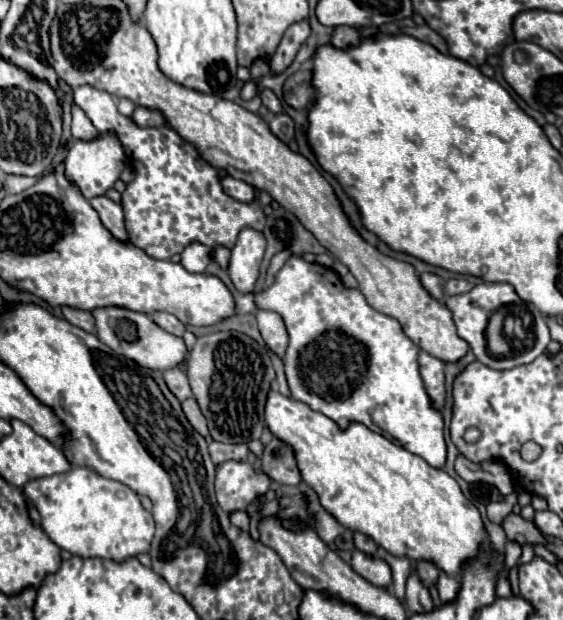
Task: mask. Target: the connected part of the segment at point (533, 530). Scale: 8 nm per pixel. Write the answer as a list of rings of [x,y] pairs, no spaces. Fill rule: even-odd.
[[[507,514],[505,520],[501,522],[505,534],[509,540],[515,540],[519,544],[547,544],[547,540],[541,536],[541,532],[537,530],[537,526],[529,520],[525,520],[519,514]]]

